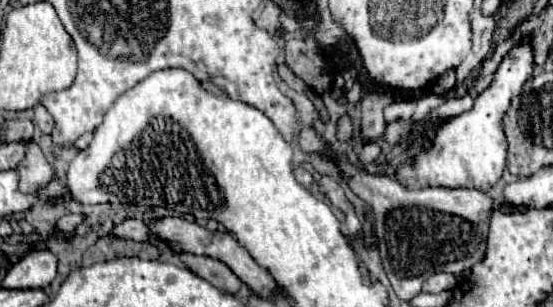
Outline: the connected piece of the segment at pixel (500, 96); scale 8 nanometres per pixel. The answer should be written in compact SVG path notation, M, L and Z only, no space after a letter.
M523 40L517 48L513 48L501 66L487 90L483 90L475 106L469 112L463 112L455 118L449 118L437 128L433 146L429 150L419 152L415 158L403 162L395 178L409 190L429 188L429 186L443 186L443 188L477 188L487 192L497 184L505 170L507 158L507 140L501 130L501 120L509 108L513 96L521 94L525 80L533 72L533 54L529 40Z

